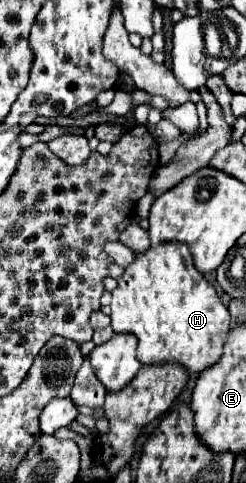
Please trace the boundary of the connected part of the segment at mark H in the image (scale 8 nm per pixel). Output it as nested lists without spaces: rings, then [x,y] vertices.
[[[165,242],[149,248],[145,254],[137,254],[135,262],[125,268],[125,274],[117,280],[111,302],[111,328],[115,334],[137,336],[137,358],[141,364],[179,364],[189,376],[199,376],[211,364],[223,356],[225,334],[229,332],[229,312],[217,296],[215,288],[195,270],[191,252],[181,242]]]

